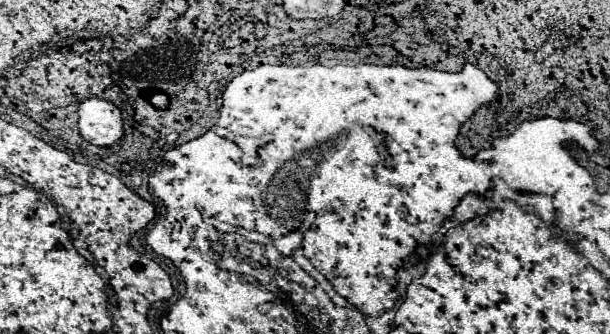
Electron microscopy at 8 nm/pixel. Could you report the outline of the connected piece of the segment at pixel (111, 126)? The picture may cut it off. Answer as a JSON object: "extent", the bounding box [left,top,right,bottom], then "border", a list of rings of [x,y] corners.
{"extent":[78,97,124,147],"border":[[[94,97],[80,103],[78,109],[80,135],[98,147],[110,147],[124,135],[122,111],[106,99]]]}

